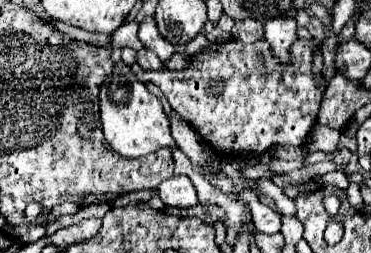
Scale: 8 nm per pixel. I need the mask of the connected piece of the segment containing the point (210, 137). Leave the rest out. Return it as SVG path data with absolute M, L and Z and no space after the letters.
M230 39L194 55L180 71L170 71L166 67L146 71L136 63L132 71L142 81L158 85L172 109L178 111L216 153L236 157L264 153L272 145L304 145L316 123L320 99L326 89L324 77L320 75L316 79L312 73L312 57L318 45L320 41L316 39L294 41L294 47L290 47L290 65L282 67L278 57L270 53L270 43L266 39L254 45Z

